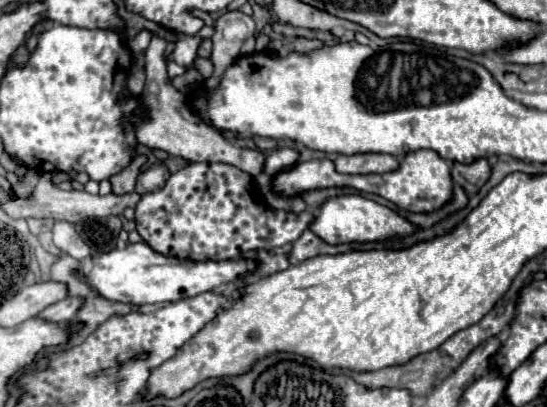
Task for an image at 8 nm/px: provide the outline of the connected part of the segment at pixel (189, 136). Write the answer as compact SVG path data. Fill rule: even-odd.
M153 36L151 44L145 51L144 70L146 73L145 92L141 104L145 104L149 108L149 124L147 124L147 142L151 138L151 144L147 144L149 148L155 150L165 150L171 156L179 156L185 158L187 162L225 162L225 164L233 164L235 168L247 172L249 176L259 176L265 168L265 154L259 150L251 150L251 148L239 148L231 142L227 142L217 130L213 130L211 126L203 124L189 108L185 94L179 92L165 70L165 60L163 60L163 52L167 48L167 40Z

